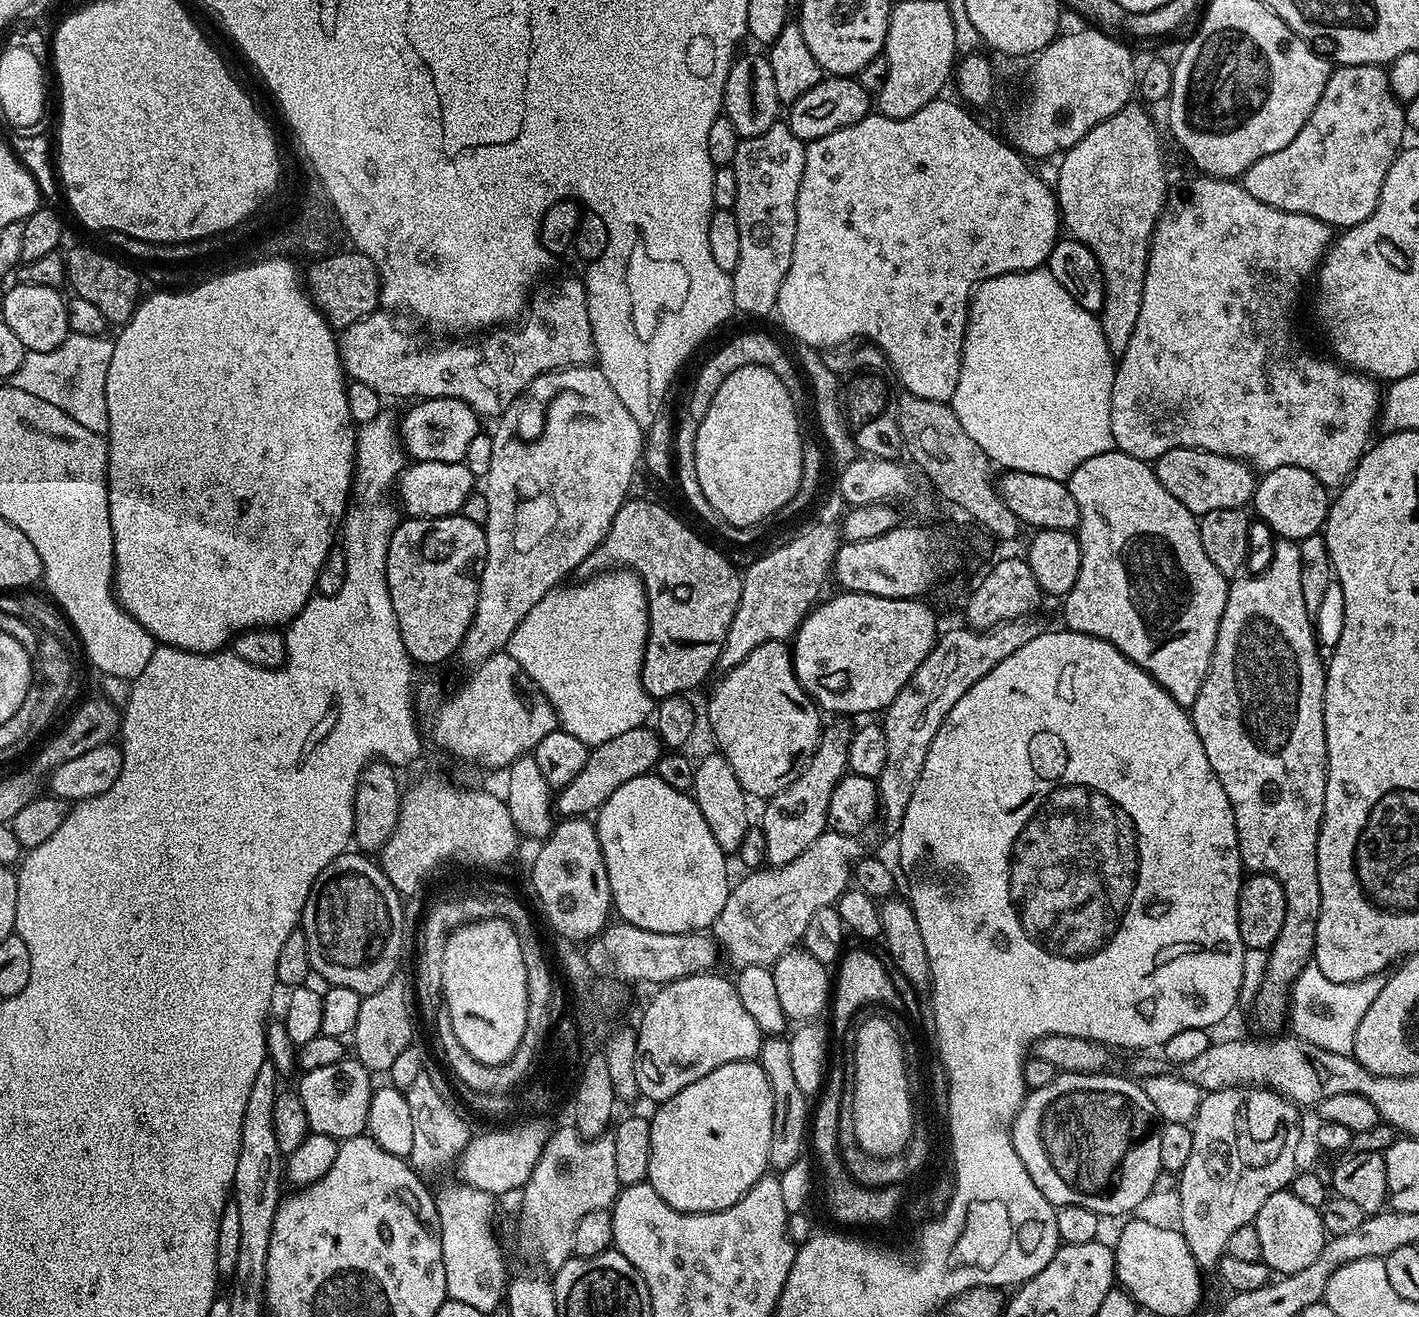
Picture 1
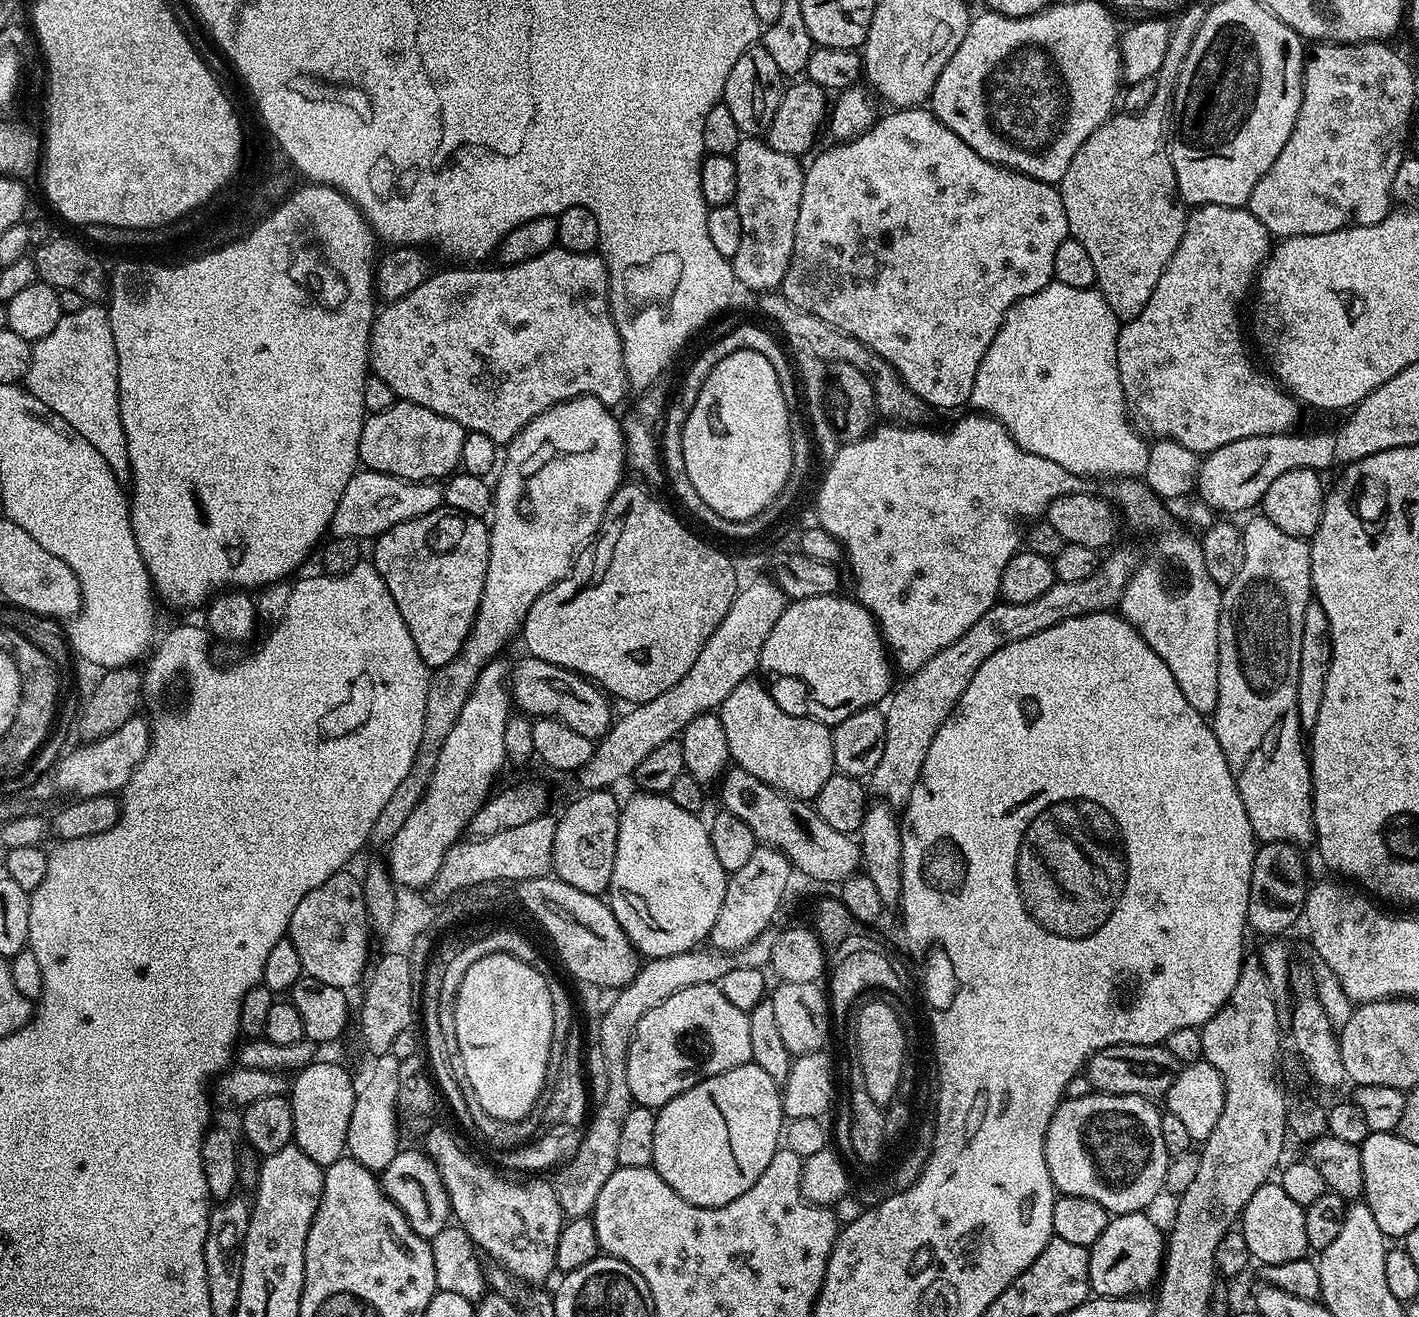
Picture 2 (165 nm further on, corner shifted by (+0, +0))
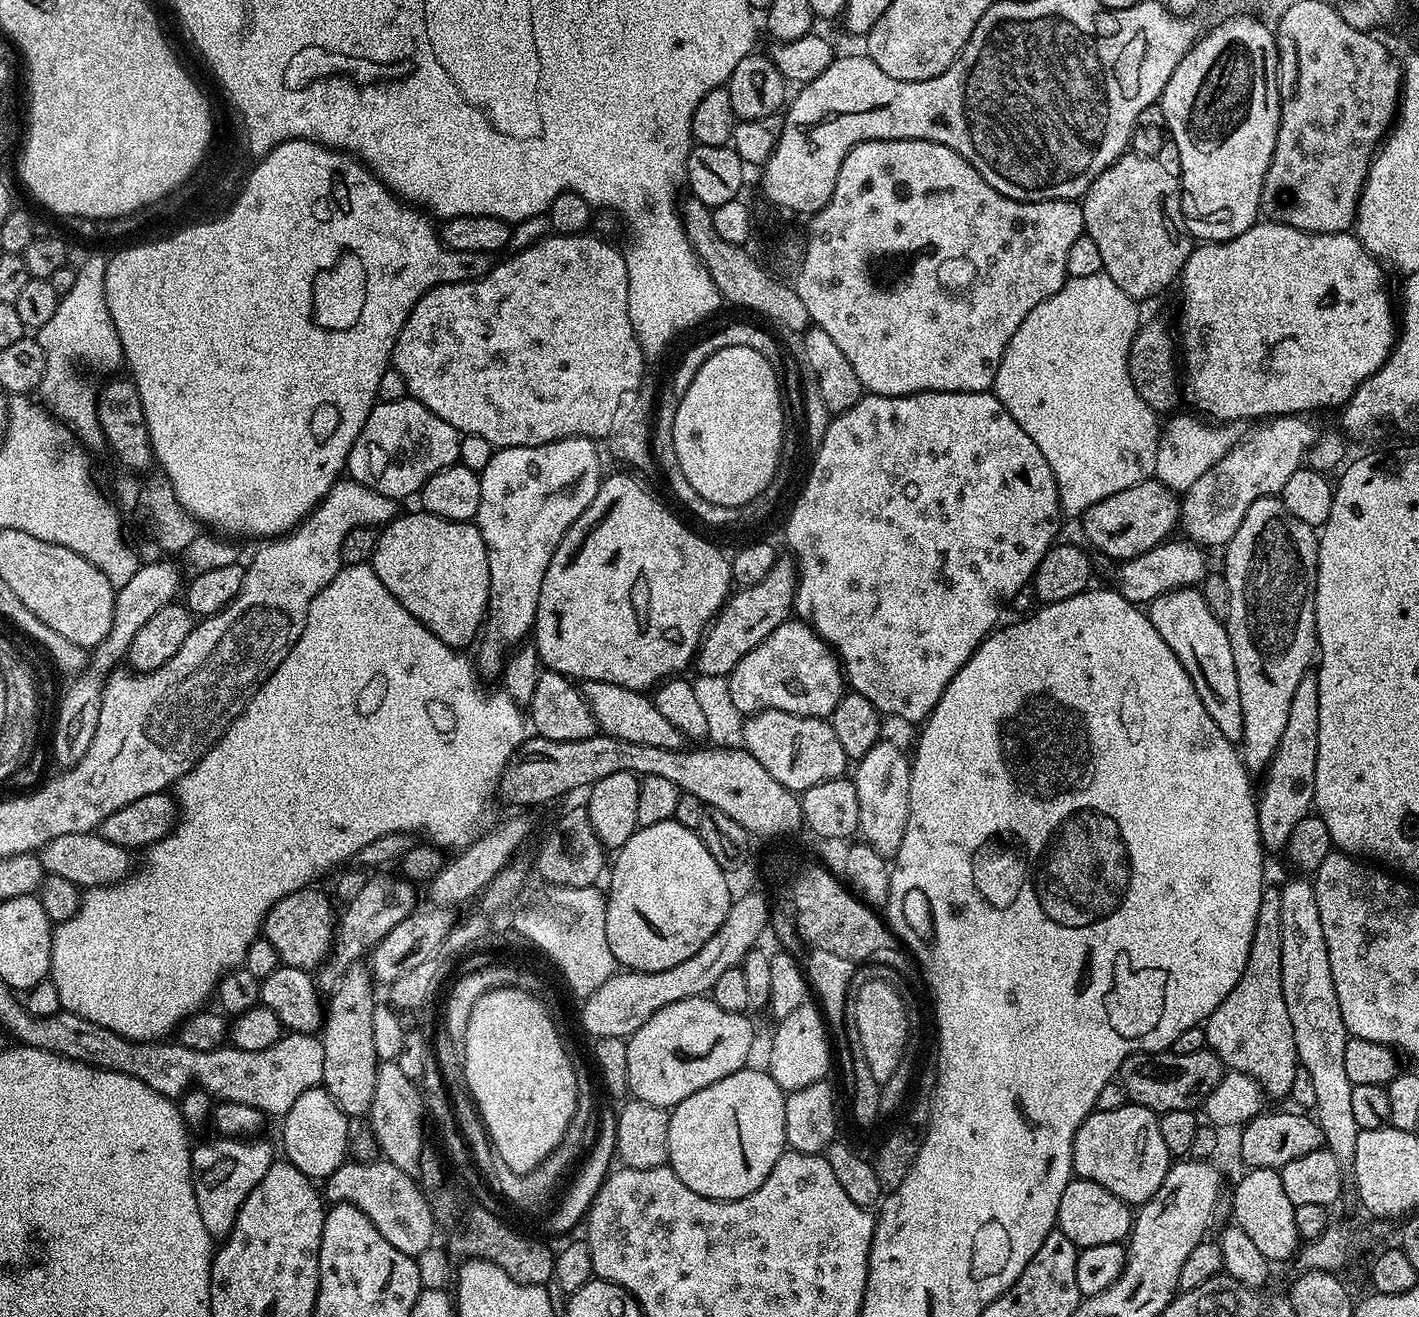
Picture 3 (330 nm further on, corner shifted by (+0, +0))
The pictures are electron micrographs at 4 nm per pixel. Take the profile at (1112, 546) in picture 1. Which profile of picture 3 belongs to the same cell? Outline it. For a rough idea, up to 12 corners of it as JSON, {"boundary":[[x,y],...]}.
{"boundary":[[1203,591],[1167,592],[1146,611],[1206,714],[1243,741],[1238,670],[1225,621]]}

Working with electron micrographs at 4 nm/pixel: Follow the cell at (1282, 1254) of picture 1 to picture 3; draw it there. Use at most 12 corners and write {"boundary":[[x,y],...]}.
{"boundary":[[1274,1168],[1232,1192],[1235,1227],[1270,1262],[1297,1255],[1296,1205]]}

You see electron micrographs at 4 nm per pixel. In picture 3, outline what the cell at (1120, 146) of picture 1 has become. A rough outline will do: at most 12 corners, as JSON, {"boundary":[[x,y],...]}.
{"boundary":[[1119,156],[1080,204],[1103,272],[1137,302],[1194,247],[1177,173]]}

